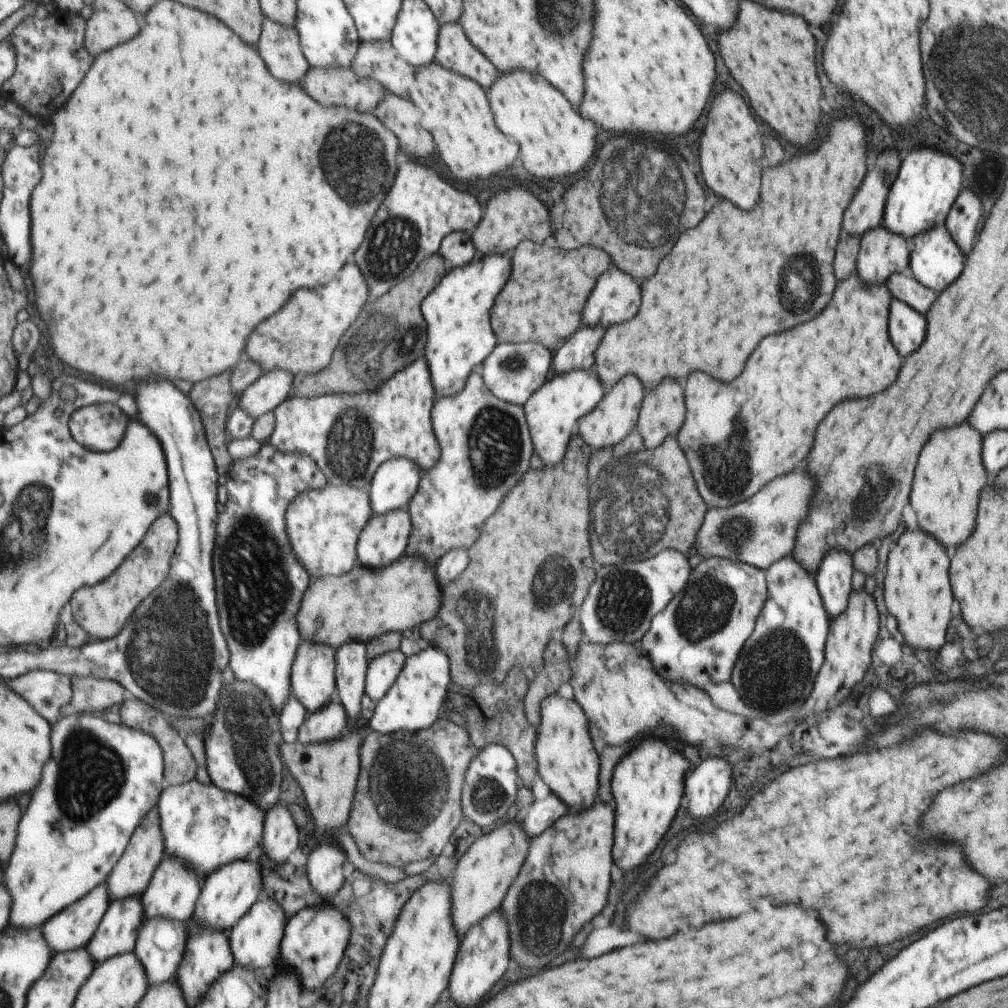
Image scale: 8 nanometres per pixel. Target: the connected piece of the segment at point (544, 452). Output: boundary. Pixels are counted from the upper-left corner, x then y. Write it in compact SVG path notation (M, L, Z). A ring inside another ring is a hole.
M571 370L567 374L553 374L553 380L529 400L529 404L522 404L527 417L529 432L532 434L533 448L537 450L537 456L545 466L553 466L560 463L564 458L565 448L568 448L569 439L575 430L575 422L591 412L603 396L601 382L594 372L581 370Z

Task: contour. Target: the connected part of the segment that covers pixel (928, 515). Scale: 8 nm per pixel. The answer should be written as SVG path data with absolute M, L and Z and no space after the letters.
M961 424L937 432L917 464L917 484L913 484L913 500L909 500L919 529L939 540L946 548L956 548L971 535L976 526L975 510L987 482L982 457L981 434L971 424Z

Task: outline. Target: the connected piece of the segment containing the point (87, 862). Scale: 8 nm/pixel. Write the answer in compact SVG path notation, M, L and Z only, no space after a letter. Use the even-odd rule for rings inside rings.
M79 713L75 715L67 715L52 725L52 758L45 764L45 776L39 784L39 788L35 790L33 798L31 798L31 806L22 815L20 820L20 828L17 835L16 847L8 862L7 868L3 874L3 881L7 884L11 896L13 896L13 906L11 909L10 926L15 928L29 928L43 926L52 919L53 916L63 912L65 908L71 907L78 900L87 896L97 886L106 883L109 875L112 874L113 868L120 862L121 857L128 850L130 840L140 824L147 818L149 812L158 805L163 790L163 757L161 748L157 740L150 734L137 728L125 725L123 722L118 724L107 722L101 716L95 714Z

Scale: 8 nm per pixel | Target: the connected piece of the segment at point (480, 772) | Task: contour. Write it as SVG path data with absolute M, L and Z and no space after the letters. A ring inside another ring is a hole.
M493 743L478 749L473 762L469 764L461 795L465 818L481 829L497 825L513 805L518 786L520 779L516 771L515 758L505 746Z

